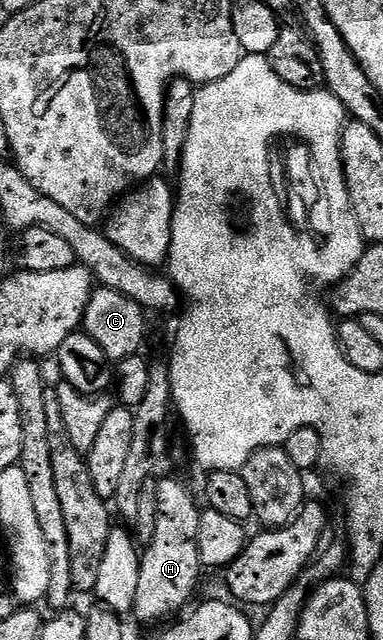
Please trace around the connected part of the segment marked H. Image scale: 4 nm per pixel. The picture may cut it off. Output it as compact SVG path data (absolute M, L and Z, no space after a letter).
M165 477L156 482L157 518L155 535L151 543L144 546L139 567L139 591L135 591L135 603L132 616L141 621L168 622L172 613L180 614L185 604L193 597L197 589L197 580L203 574L199 555L199 519L201 509L199 501L181 481Z

